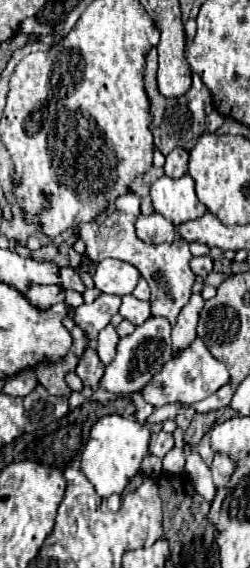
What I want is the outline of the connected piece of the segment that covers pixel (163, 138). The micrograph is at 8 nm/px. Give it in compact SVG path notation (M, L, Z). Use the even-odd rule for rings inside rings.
M156 47L151 48L146 56L146 74L144 74L144 88L146 88L146 96L150 100L150 112L152 112L152 122L150 122L150 132L154 136L154 146L166 156L170 154L176 146L184 148L184 150L192 150L196 140L202 136L202 132L206 130L206 116L214 110L212 106L212 98L210 92L206 90L206 86L202 84L200 78L194 78L192 82L192 90L186 92L186 96L176 98L176 106L172 108L170 98L164 98L156 88L156 72L158 68L158 53ZM202 90L204 90L204 98L202 98Z

